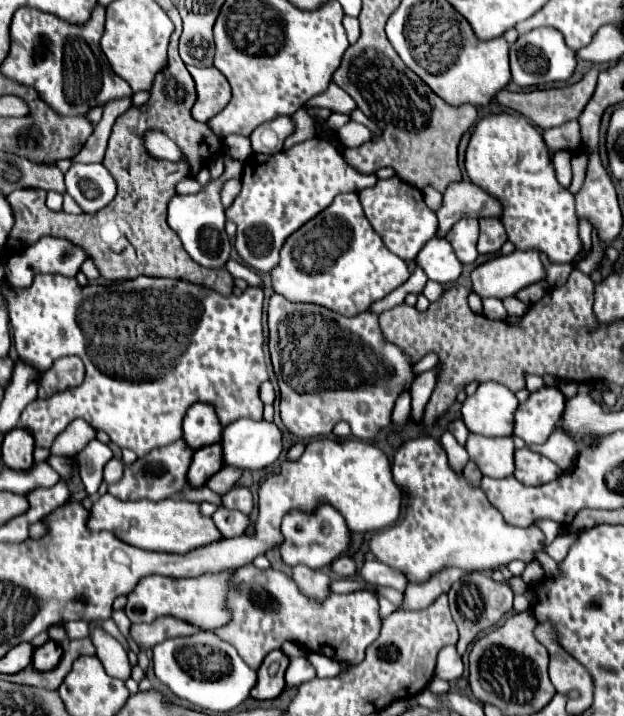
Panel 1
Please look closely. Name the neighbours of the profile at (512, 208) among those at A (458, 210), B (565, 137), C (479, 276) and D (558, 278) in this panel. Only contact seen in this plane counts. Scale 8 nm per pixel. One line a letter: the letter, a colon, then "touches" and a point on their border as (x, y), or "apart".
A: touches (491, 195)
B: touches (545, 140)
C: touches (528, 249)
D: touches (551, 261)

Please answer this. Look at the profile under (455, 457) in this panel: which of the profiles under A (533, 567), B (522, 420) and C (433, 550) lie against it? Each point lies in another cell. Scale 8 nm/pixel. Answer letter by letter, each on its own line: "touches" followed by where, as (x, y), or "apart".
A: apart
B: apart
C: touches (448, 459)

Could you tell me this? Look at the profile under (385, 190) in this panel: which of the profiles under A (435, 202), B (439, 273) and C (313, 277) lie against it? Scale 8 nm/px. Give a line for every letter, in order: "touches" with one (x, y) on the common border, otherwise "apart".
A: touches (426, 203)
B: touches (423, 246)
C: touches (375, 231)

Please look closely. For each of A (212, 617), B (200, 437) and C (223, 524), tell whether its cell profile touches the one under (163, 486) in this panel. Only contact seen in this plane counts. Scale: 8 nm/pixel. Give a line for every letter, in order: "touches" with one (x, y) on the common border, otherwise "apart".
A: apart
B: touches (188, 444)
C: apart

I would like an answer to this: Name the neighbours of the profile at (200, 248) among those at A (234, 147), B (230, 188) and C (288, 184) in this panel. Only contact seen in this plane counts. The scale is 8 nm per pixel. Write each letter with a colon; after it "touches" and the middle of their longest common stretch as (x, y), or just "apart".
A: touches (233, 157)
B: touches (221, 189)
C: touches (241, 170)

